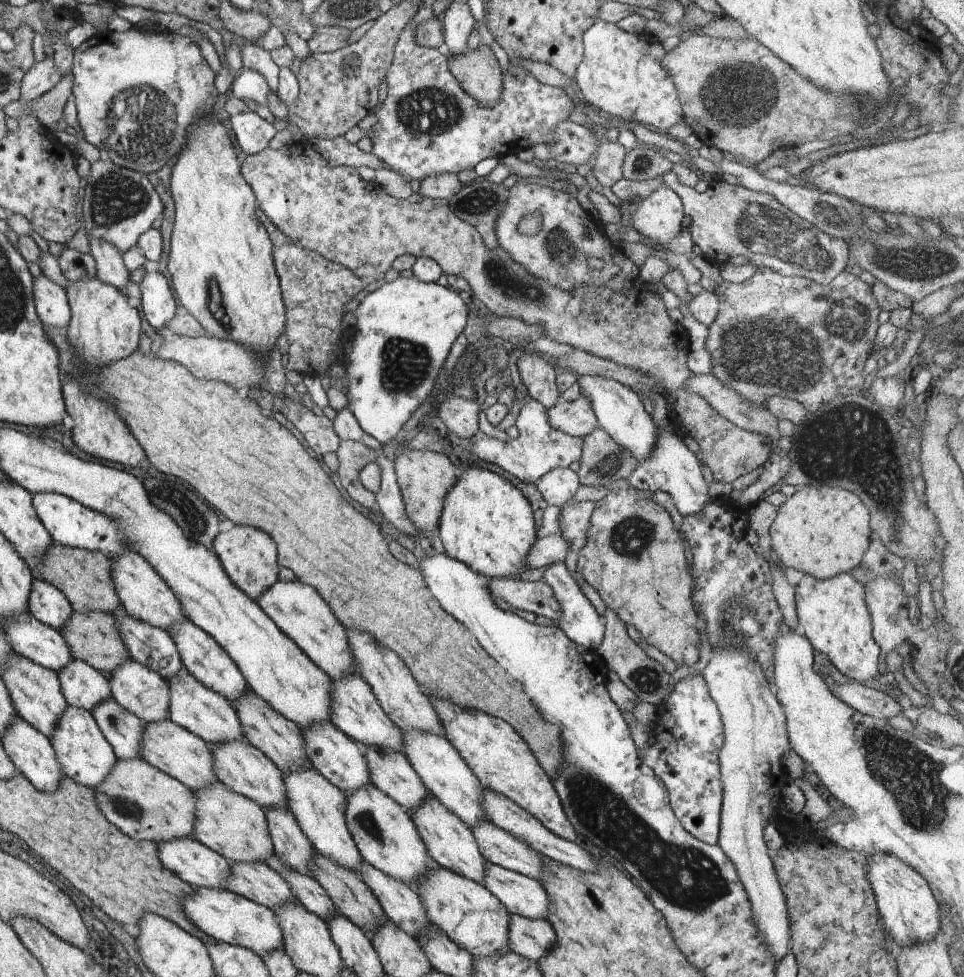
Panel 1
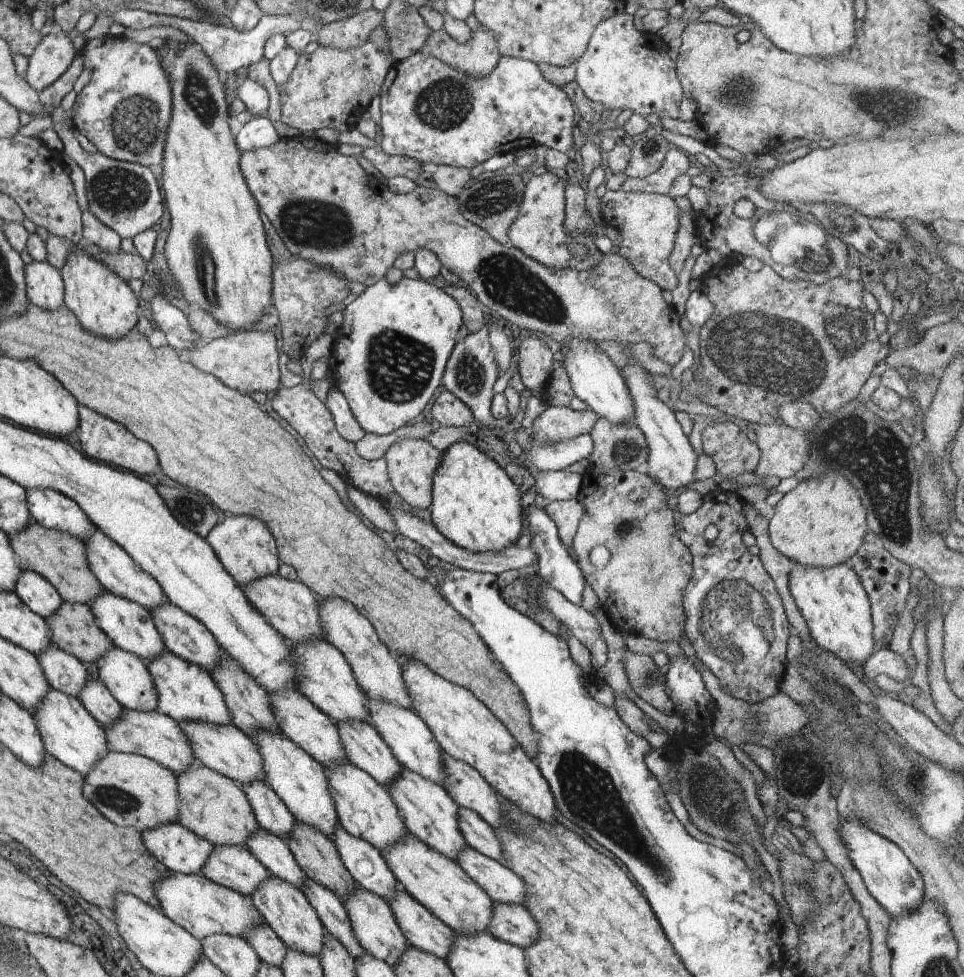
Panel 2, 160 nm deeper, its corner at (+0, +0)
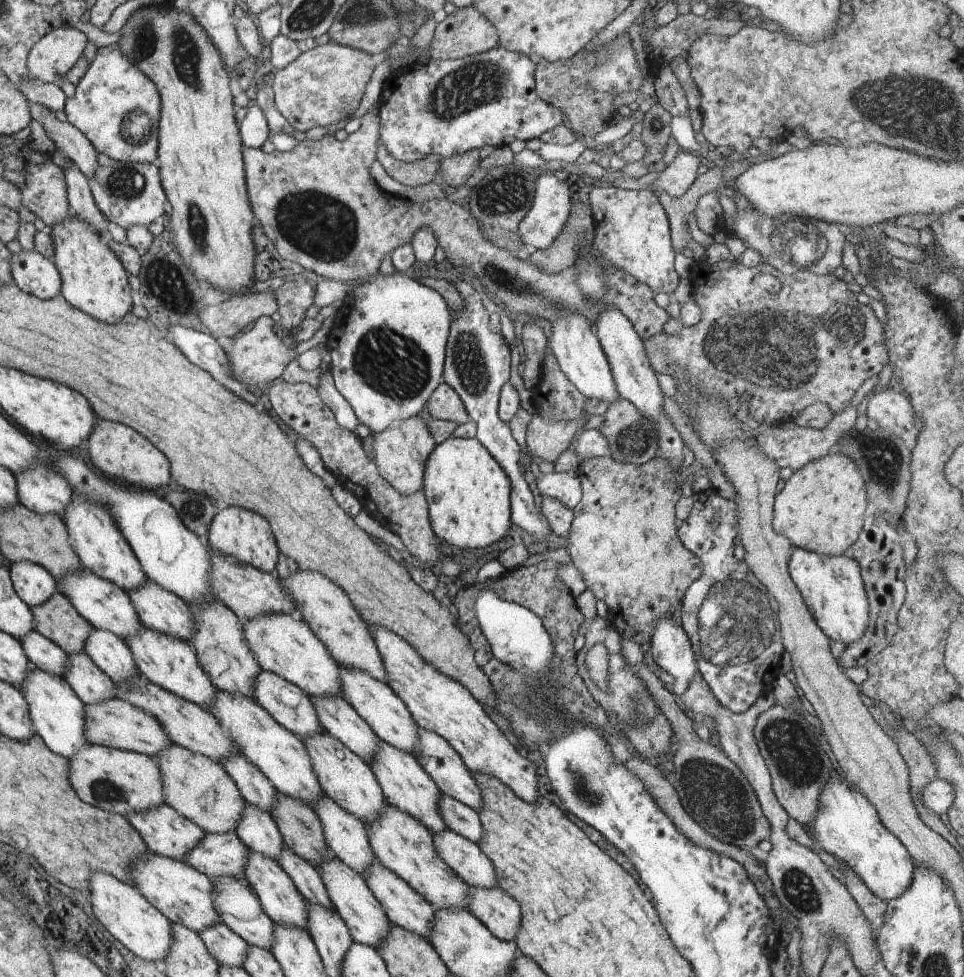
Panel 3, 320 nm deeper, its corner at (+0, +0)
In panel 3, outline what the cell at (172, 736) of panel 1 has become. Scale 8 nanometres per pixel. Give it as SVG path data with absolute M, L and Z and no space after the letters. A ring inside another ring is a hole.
M119 698L104 700L94 706L85 706L88 743L136 752L154 758L172 748L172 738L151 713Z

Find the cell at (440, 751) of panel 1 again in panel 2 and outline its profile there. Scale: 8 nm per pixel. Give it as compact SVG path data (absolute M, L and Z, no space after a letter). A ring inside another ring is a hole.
M367 695L366 698L373 727L380 733L401 766L410 771L416 771L418 775L436 784L442 784L445 788L445 773L441 759L442 748L426 723L412 709L394 703L385 703L382 699L373 699Z

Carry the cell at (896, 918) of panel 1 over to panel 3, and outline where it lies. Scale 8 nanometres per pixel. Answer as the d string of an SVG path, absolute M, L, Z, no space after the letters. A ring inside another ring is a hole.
M832 775L820 792L818 806L820 808L808 826L816 844L834 859L851 867L868 889L886 904L902 896L912 882L914 862L900 840L881 824L870 800L864 798L864 794L845 779L840 780Z

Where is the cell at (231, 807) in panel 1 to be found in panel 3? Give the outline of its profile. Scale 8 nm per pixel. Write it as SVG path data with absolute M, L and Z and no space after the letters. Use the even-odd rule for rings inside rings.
M174 742L172 748L160 752L160 756L155 756L154 760L158 762L163 772L167 804L171 805L180 816L198 824L206 834L237 832L246 802L219 762L208 759L208 756L190 752Z

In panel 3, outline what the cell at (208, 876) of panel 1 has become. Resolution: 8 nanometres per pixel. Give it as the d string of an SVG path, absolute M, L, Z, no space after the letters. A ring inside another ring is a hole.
M162 804L160 808L154 808L150 812L136 812L135 815L127 817L127 820L136 830L140 837L147 844L147 849L152 853L172 860L186 861L186 856L190 855L200 843L203 842L206 833L198 824L192 823L187 817L180 816L171 805Z

